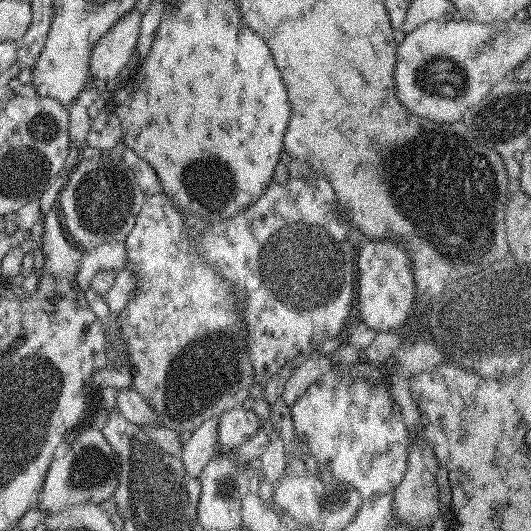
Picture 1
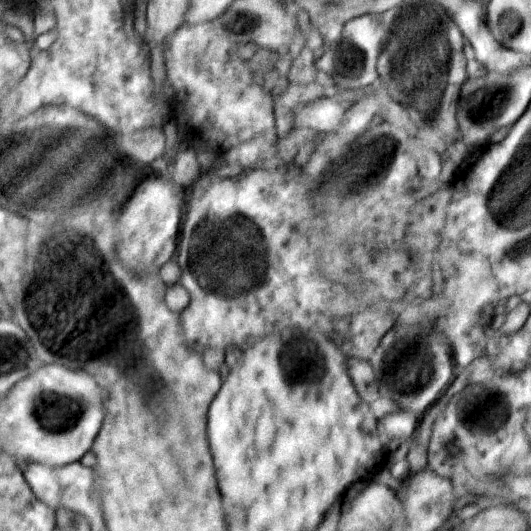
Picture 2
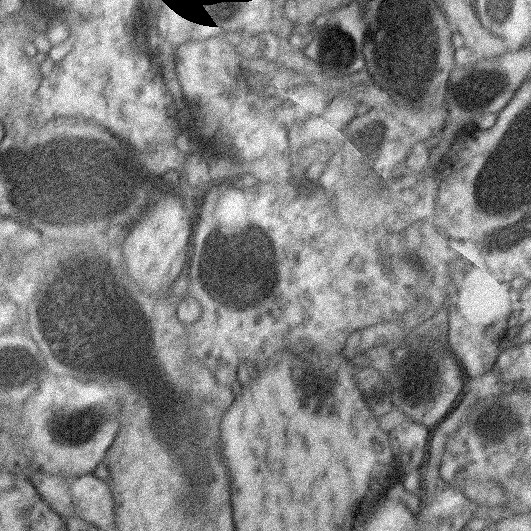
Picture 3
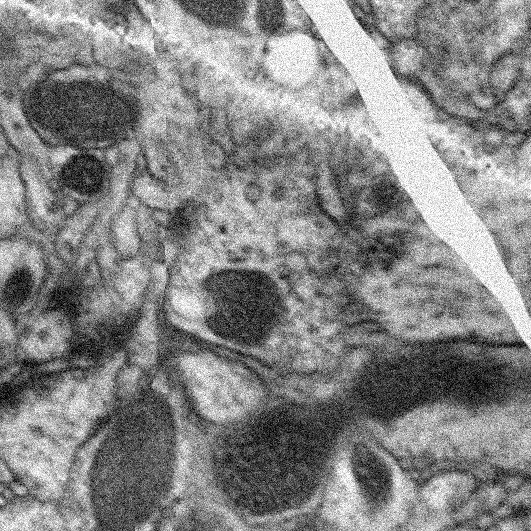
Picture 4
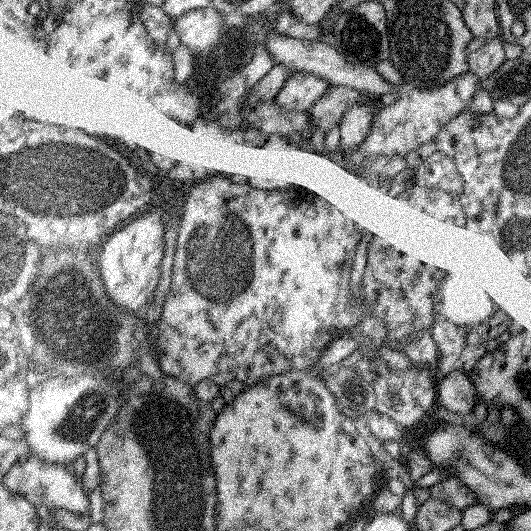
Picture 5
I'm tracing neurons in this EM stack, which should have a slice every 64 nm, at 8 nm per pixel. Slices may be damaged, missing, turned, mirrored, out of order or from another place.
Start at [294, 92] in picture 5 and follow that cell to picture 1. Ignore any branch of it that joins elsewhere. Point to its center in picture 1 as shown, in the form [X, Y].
[237, 425]

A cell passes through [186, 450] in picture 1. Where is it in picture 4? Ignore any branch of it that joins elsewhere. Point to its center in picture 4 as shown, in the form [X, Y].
[152, 194]

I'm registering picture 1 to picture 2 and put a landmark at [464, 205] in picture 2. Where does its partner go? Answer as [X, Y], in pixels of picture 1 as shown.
[85, 368]

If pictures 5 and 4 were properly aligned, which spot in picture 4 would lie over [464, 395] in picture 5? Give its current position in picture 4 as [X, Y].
[410, 53]

